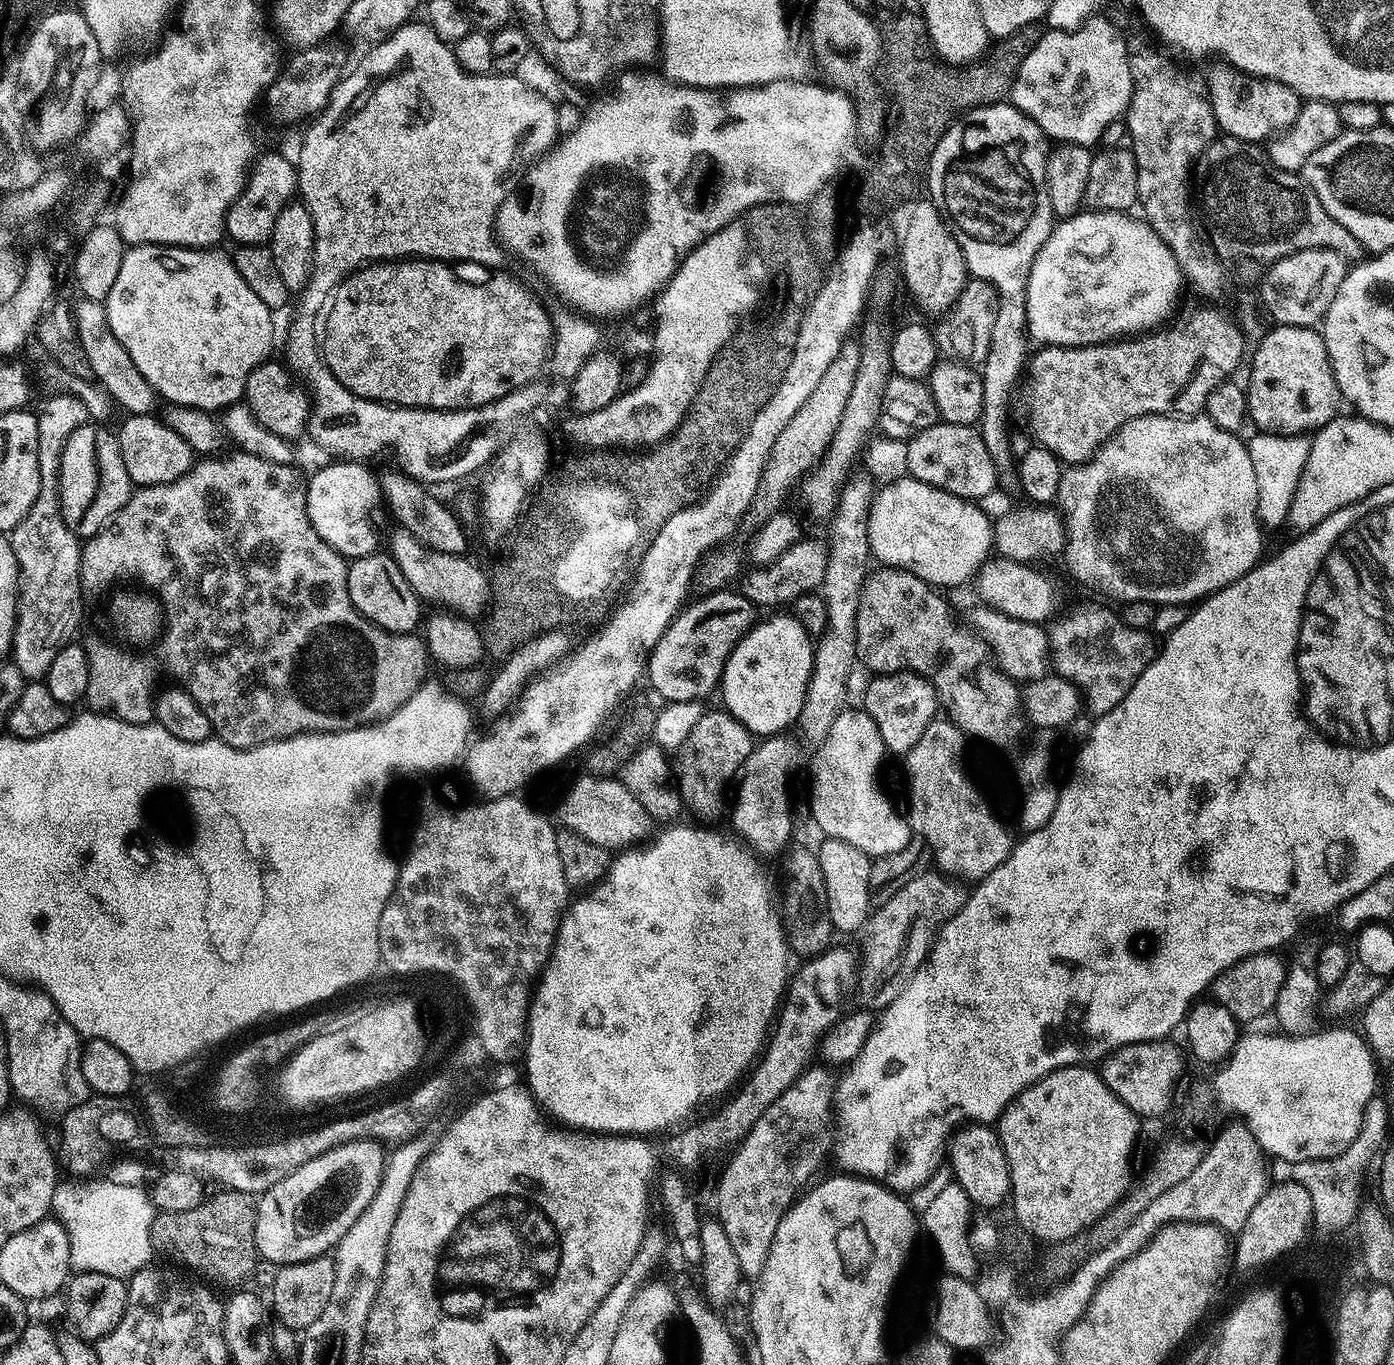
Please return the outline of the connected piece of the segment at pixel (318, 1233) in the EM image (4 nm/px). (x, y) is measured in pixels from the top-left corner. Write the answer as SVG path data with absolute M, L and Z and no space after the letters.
M351 1140L342 1146L334 1146L334 1150L326 1150L326 1154L318 1154L318 1158L310 1158L306 1166L298 1166L298 1170L294 1170L294 1174L286 1174L282 1182L274 1182L274 1186L263 1192L256 1204L257 1253L265 1256L272 1266L297 1264L331 1253L346 1230L358 1222L358 1214L370 1206L370 1198L374 1198L384 1177L384 1148L379 1140Z

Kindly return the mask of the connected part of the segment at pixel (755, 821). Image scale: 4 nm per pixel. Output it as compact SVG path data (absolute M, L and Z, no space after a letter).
M777 734L761 739L746 758L739 777L740 789L736 792L736 824L744 831L743 839L751 844L757 853L780 852L792 836L792 804L788 801L788 771L800 760L800 744L792 734Z

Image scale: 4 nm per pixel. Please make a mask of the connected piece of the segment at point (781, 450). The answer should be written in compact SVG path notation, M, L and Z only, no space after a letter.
M856 338L845 340L834 362L830 362L830 367L822 373L818 386L814 386L810 398L802 402L802 410L798 410L798 414L794 414L794 418L786 422L786 430L778 434L778 442L774 442L770 458L762 470L762 478L756 491L755 511L773 513L788 490L795 489L802 477L811 472L817 461L824 456L824 451L834 438L834 430L838 430L838 422L842 422L842 410L846 410L850 390L854 390L854 378L858 375L861 353L861 341L856 341Z

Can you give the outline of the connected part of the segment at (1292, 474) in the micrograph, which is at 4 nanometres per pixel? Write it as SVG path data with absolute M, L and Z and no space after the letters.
M1260 432L1247 441L1250 463L1254 465L1254 478L1258 478L1258 512L1265 529L1280 528L1289 523L1292 503L1304 474L1312 440L1304 434L1275 436L1272 432Z

